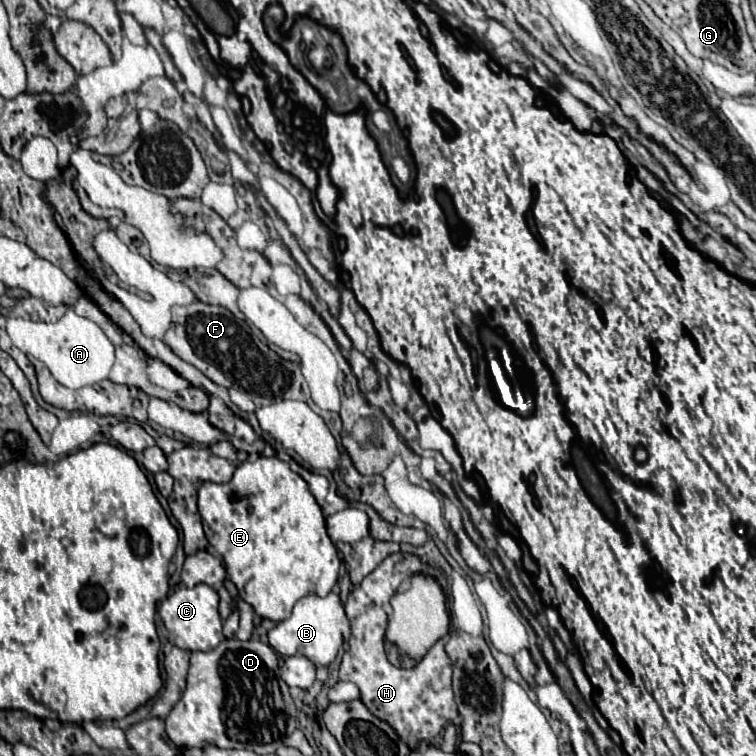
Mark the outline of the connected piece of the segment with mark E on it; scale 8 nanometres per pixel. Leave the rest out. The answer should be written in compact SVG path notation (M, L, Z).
M258 456L240 464L228 484L204 482L198 490L198 512L202 516L208 542L222 556L230 582L238 588L240 596L254 608L256 616L282 622L290 616L294 604L308 596L326 596L338 580L338 552L332 544L322 510L308 490L308 484L278 458Z

